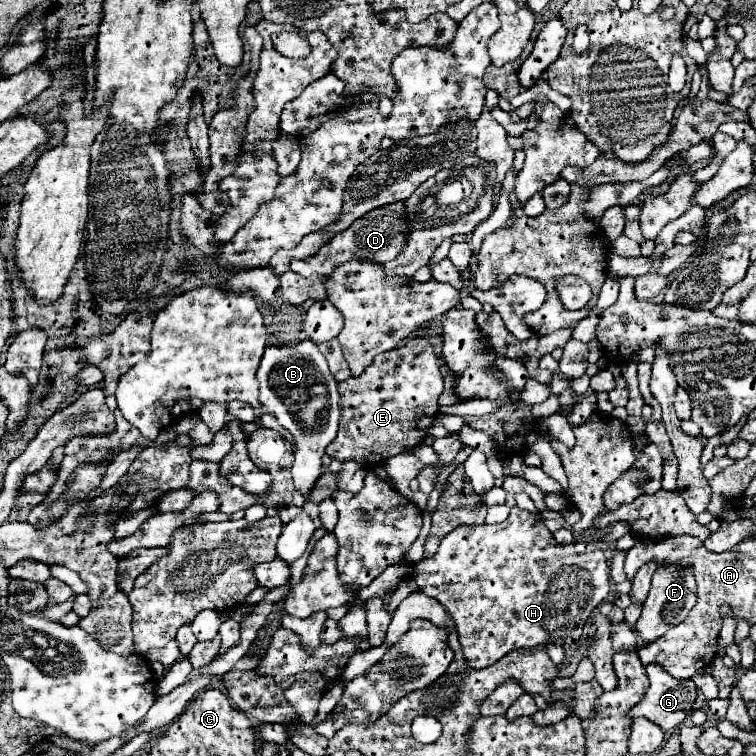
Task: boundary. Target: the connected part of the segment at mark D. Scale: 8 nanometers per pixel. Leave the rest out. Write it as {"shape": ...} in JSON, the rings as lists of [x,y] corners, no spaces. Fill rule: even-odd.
{"shape":[[[394,201],[390,205],[382,205],[382,209],[372,209],[366,213],[366,217],[360,217],[350,225],[346,231],[336,233],[316,255],[310,255],[306,259],[292,259],[290,269],[300,273],[302,277],[310,275],[330,275],[334,271],[334,265],[342,265],[346,261],[378,261],[380,265],[386,265],[394,261],[398,251],[402,251],[402,245],[406,243],[406,237],[410,233],[408,221],[406,221],[406,203]]]}

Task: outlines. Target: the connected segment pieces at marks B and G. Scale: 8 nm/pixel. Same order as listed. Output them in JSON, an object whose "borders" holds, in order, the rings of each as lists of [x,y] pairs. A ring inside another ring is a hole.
{"borders":[[[[310,339],[298,343],[296,347],[266,347],[256,377],[260,383],[260,403],[264,413],[274,413],[278,423],[296,439],[292,479],[296,489],[308,497],[312,485],[322,475],[324,449],[338,431],[338,383],[334,381],[324,355]]],[[[648,665],[646,675],[650,687],[642,701],[630,709],[630,719],[646,717],[660,729],[670,731],[680,725],[696,701],[696,685],[692,679],[674,679],[660,665]]]]}

